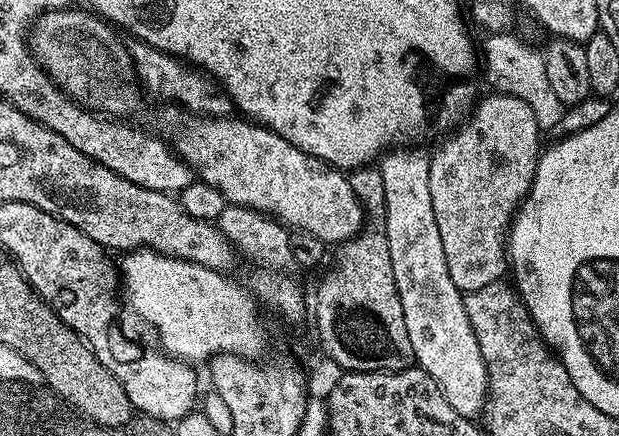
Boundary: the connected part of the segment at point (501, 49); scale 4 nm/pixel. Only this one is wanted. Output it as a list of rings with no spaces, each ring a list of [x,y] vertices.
[[[502,32],[485,37],[481,43],[481,66],[490,86],[494,91],[526,100],[535,113],[538,126],[543,130],[556,129],[559,120],[565,114],[567,107],[555,93],[555,88],[548,79],[544,55],[531,45],[512,35]]]

